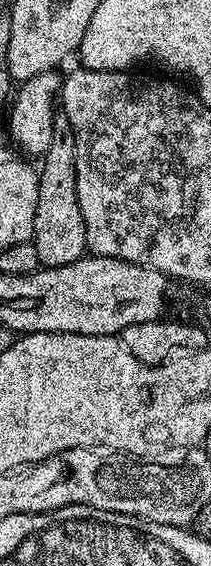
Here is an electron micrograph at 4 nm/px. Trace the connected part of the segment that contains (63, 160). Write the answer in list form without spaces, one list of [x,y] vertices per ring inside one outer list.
[[[56,115],[53,122],[53,142],[41,157],[43,168],[38,169],[39,193],[37,194],[37,214],[33,242],[37,246],[37,258],[45,268],[69,266],[77,262],[87,252],[85,238],[85,218],[81,218],[81,206],[77,202],[77,182],[75,181],[75,139],[69,118]]]

